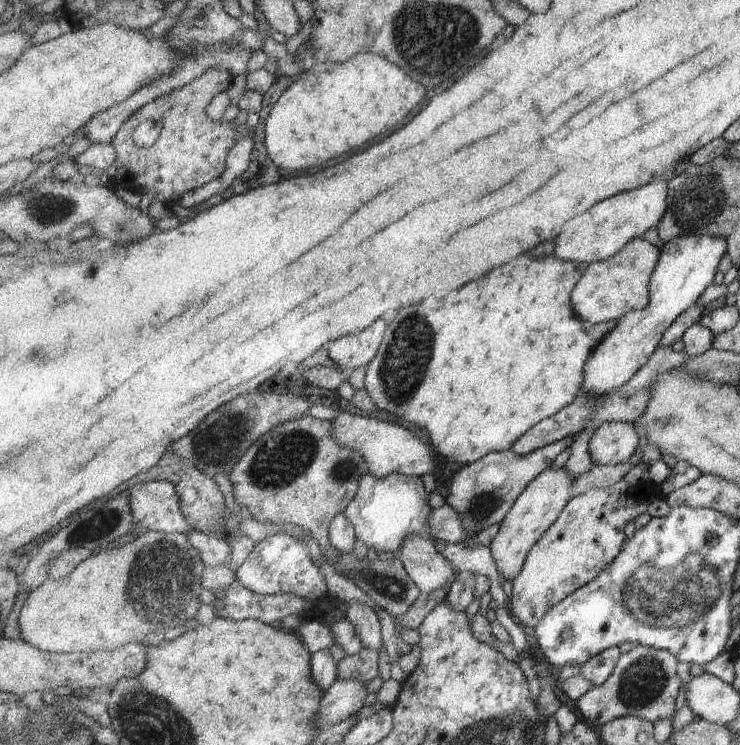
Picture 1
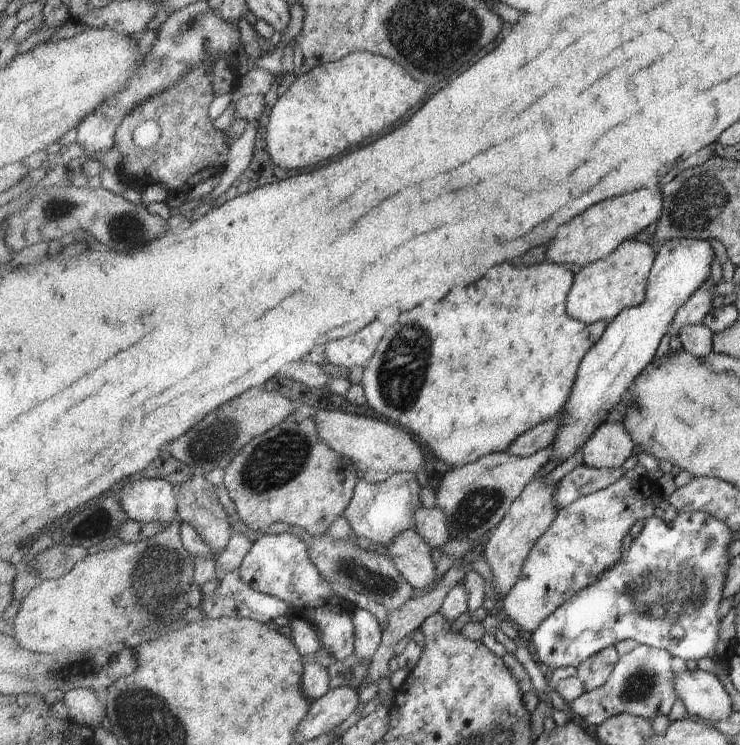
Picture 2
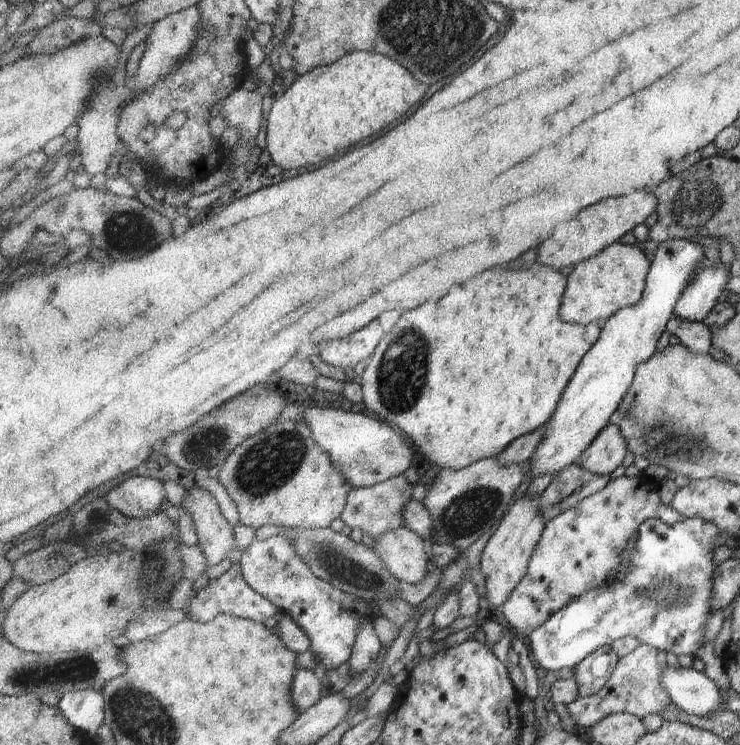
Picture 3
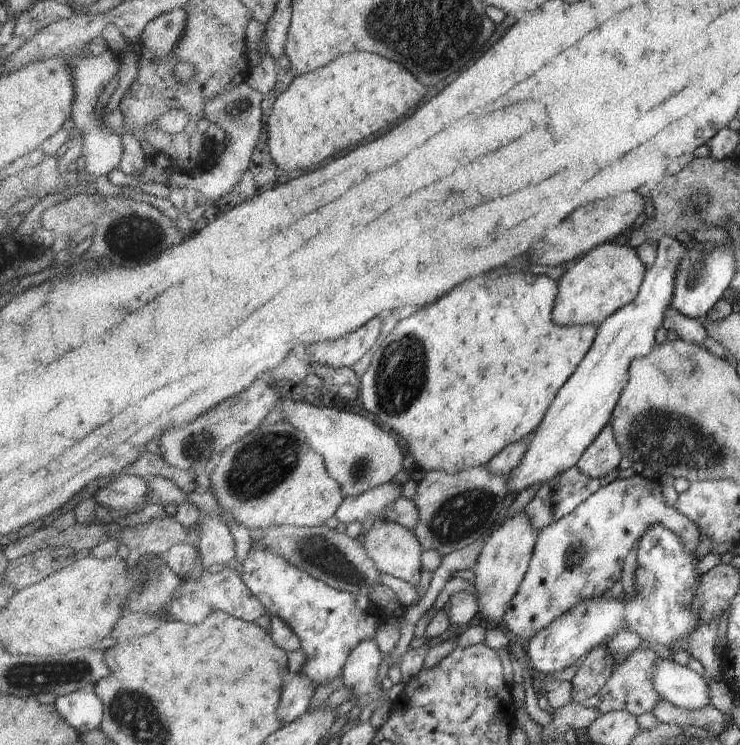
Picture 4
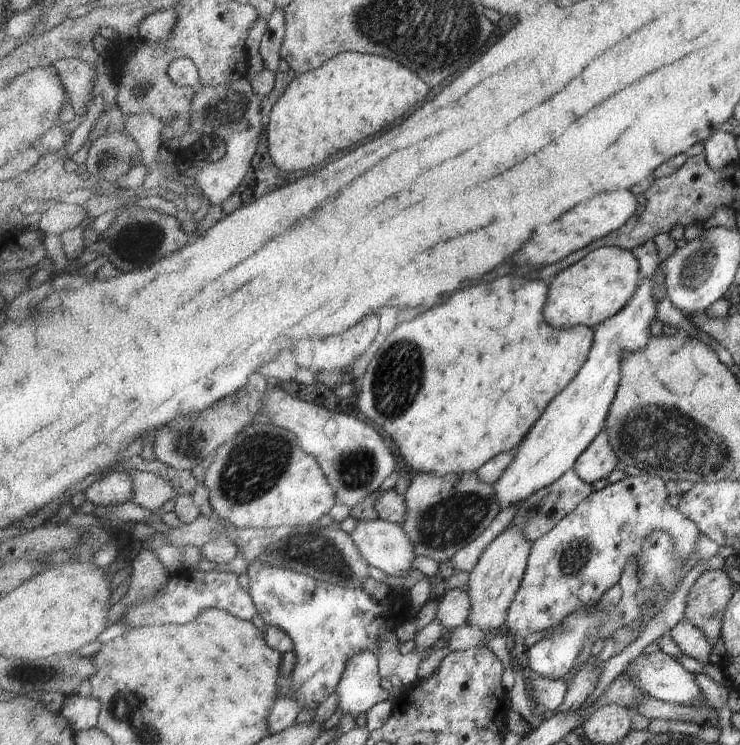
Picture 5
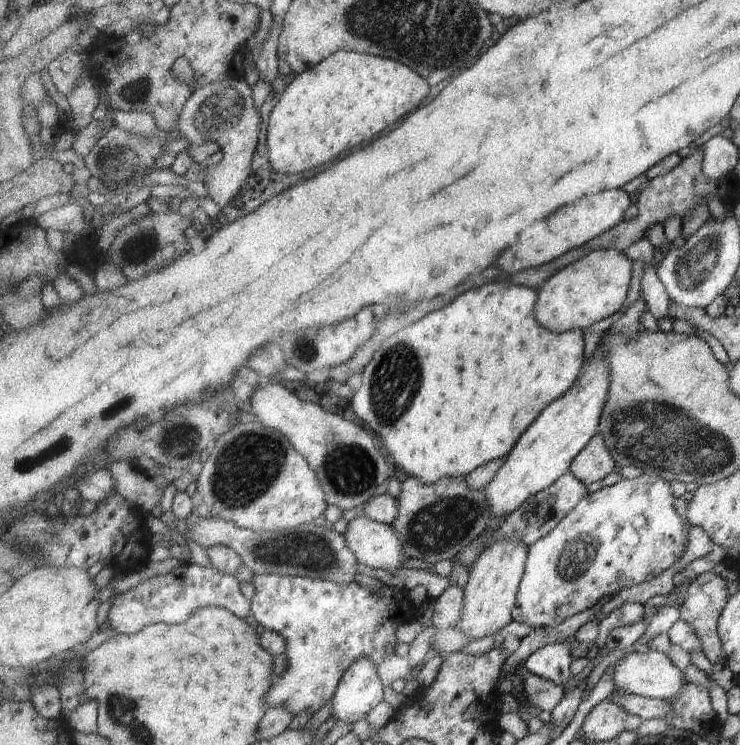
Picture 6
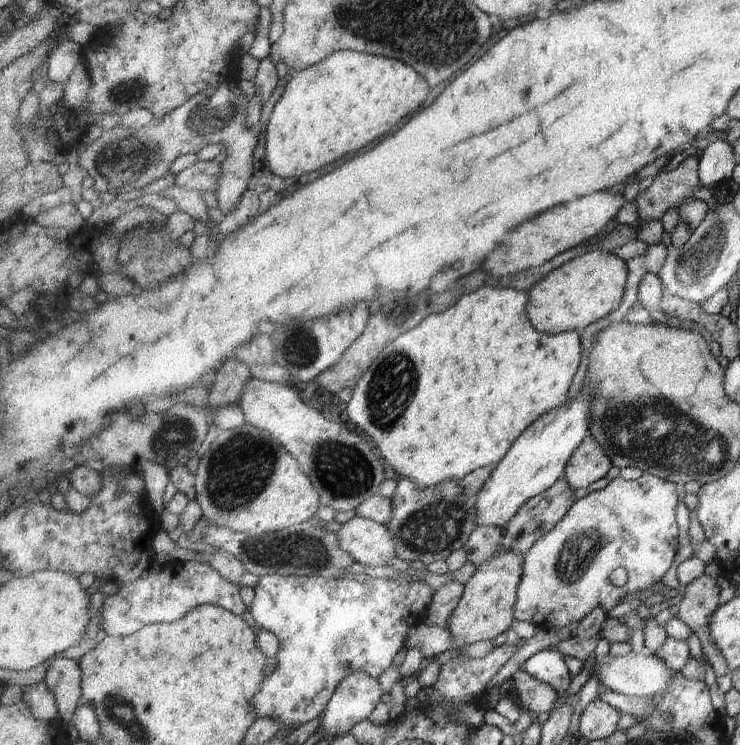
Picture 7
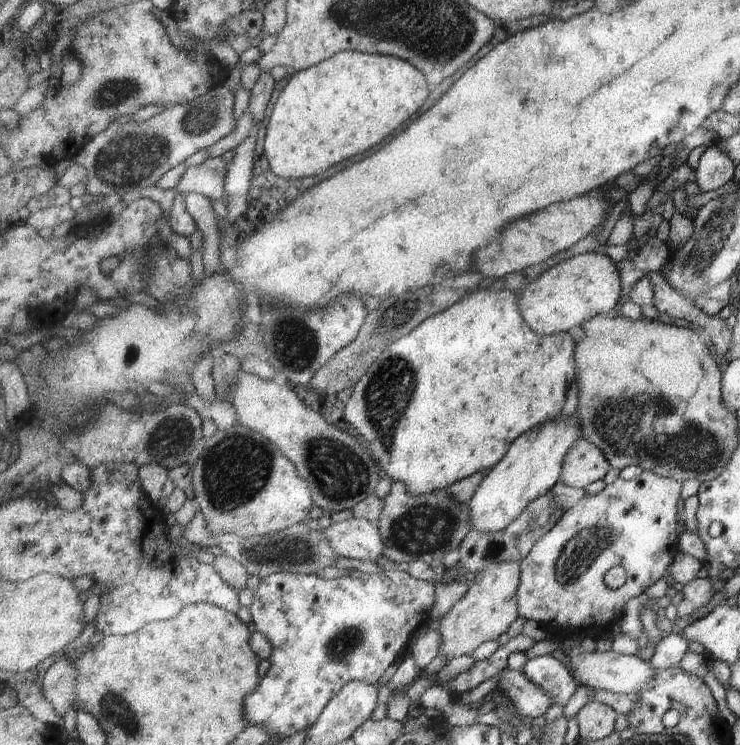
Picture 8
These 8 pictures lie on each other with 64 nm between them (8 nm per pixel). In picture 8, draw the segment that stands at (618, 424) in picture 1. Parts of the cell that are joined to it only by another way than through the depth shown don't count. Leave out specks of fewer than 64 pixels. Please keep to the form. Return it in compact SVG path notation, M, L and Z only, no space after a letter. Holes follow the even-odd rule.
M581 437L565 456L560 480L571 487L587 488L589 484L603 480L611 468L605 453Z

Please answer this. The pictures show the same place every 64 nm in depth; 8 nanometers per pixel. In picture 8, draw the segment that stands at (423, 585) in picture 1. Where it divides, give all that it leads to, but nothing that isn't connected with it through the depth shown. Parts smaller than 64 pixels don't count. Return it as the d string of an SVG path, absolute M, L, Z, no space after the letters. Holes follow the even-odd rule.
M351 517L323 529L331 546L343 558L375 562L384 552L380 526L365 519Z

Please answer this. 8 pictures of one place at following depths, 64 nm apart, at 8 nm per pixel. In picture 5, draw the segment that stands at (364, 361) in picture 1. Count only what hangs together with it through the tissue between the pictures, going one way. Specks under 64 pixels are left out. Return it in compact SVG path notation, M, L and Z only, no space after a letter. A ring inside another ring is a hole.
M369 316L363 324L351 328L343 336L325 340L297 342L297 362L314 375L323 370L345 369L355 364L379 334L379 316Z

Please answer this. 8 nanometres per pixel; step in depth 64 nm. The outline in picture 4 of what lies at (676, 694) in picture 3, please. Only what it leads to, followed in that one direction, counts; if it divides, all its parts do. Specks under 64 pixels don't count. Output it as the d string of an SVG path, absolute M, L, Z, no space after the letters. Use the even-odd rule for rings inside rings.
M671 659L657 660L652 681L659 696L679 708L701 710L711 702L711 692L703 677Z

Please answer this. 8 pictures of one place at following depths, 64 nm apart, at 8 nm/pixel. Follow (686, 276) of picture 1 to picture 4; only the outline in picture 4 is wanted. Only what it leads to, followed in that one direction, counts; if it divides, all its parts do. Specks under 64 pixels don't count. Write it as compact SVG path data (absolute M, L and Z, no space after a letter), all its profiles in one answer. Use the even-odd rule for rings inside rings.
M665 236L660 240L657 260L647 271L639 296L598 326L596 342L584 362L551 404L541 426L533 434L521 464L509 474L509 494L516 496L535 484L547 484L577 467L585 451L609 425L613 410L629 382L629 364L637 358L649 356L656 347L657 330L664 326L665 314L673 304L677 264L685 252L687 249L675 237Z

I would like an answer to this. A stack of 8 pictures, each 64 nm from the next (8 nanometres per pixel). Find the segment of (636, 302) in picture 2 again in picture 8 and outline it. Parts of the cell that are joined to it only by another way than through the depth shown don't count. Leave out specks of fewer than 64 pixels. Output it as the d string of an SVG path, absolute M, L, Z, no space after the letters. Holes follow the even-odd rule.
M599 252L584 253L571 257L570 259L549 268L547 272L543 272L537 280L533 280L529 286L525 286L523 290L517 290L517 294L521 294L521 310L523 316L527 320L527 324L539 332L539 334L559 334L559 332L571 332L573 328L579 328L591 320L597 314L614 314L617 304L621 301L622 280L620 268L617 268L617 262Z

